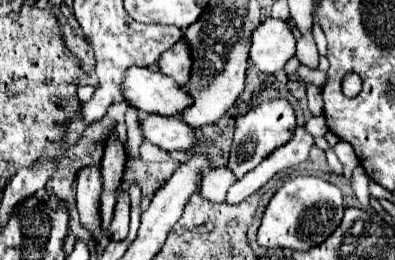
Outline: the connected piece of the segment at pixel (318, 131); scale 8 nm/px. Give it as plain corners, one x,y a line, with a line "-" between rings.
323,115
312,117
306,123
305,128
306,131
314,138
324,136
328,131
326,120

